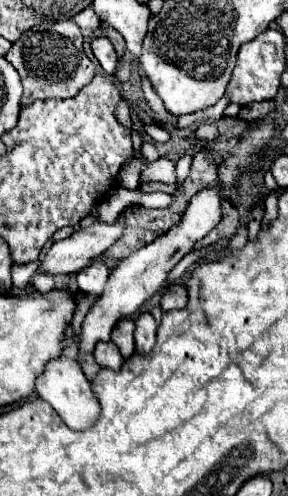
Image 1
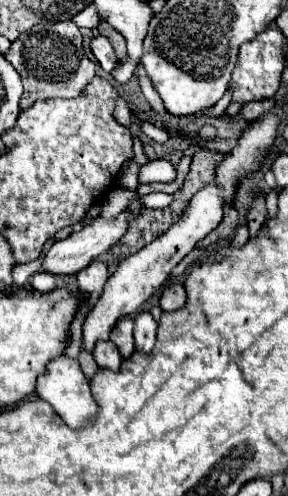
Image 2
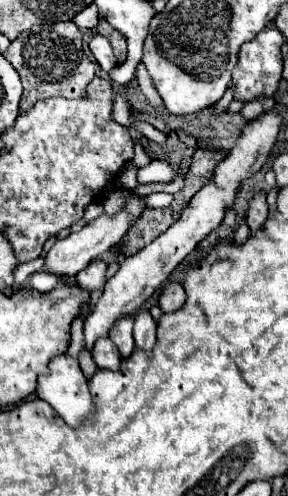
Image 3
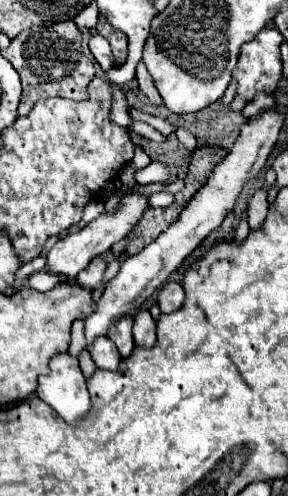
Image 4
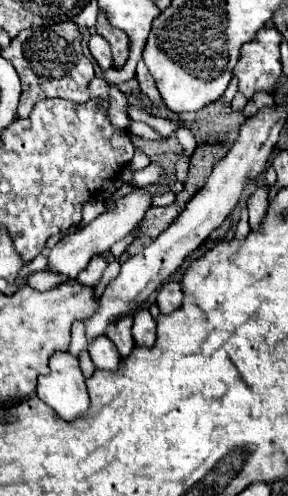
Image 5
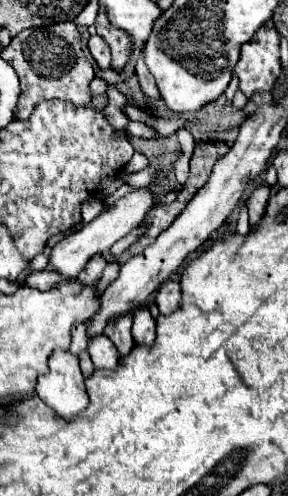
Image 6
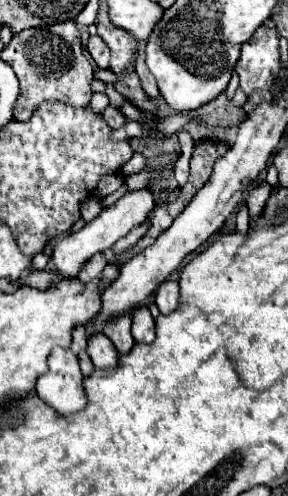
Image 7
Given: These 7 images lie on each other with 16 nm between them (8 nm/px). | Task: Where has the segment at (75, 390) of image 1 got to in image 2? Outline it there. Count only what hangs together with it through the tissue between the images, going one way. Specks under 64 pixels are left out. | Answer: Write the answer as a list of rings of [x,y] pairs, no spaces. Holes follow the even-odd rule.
[[[58,356],[54,360],[48,362],[48,372],[38,376],[38,384],[36,384],[36,394],[46,400],[56,412],[58,416],[70,426],[70,428],[82,428],[86,426],[98,412],[96,402],[92,400],[90,394],[90,386],[88,380],[84,378],[80,364],[76,358],[68,358],[68,356]]]

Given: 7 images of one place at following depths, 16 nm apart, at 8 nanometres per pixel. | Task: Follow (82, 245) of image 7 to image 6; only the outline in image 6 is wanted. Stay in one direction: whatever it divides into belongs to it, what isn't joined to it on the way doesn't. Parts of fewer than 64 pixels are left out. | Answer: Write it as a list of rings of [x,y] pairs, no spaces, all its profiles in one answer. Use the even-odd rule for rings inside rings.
[[[134,190],[134,192],[126,194],[126,196],[122,196],[114,206],[106,208],[106,210],[104,210],[100,216],[96,216],[92,222],[84,224],[82,230],[66,234],[66,238],[62,238],[62,240],[52,248],[50,264],[52,264],[54,270],[60,272],[64,278],[76,278],[78,272],[84,268],[84,264],[86,264],[94,254],[108,252],[116,240],[120,240],[122,236],[126,236],[132,228],[140,226],[152,206],[154,206],[154,196],[152,196],[152,192],[148,192],[148,190]]]

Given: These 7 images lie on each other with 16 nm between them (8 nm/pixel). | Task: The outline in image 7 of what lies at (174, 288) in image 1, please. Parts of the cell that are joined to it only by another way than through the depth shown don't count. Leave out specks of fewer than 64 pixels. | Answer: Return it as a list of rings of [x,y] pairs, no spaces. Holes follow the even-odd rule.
[[[168,280],[160,284],[156,292],[156,306],[160,308],[162,314],[170,314],[178,306],[178,282]]]

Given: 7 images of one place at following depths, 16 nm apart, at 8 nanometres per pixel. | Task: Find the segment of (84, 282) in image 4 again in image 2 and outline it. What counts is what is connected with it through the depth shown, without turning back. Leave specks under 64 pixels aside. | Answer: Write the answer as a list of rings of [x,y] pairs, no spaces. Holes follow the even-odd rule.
[[[94,260],[88,268],[84,268],[76,280],[78,280],[78,288],[88,292],[88,294],[96,294],[102,292],[104,284],[106,284],[106,270],[108,266],[102,260]]]

